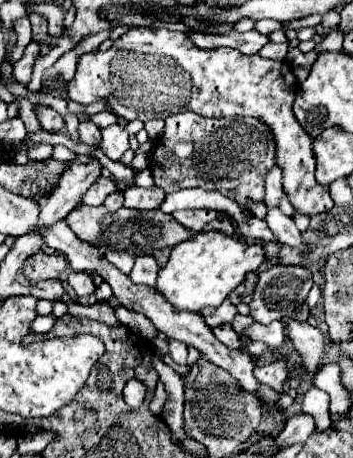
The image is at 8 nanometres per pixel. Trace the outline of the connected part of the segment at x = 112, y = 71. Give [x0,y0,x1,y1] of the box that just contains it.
[67,27,334,217]

